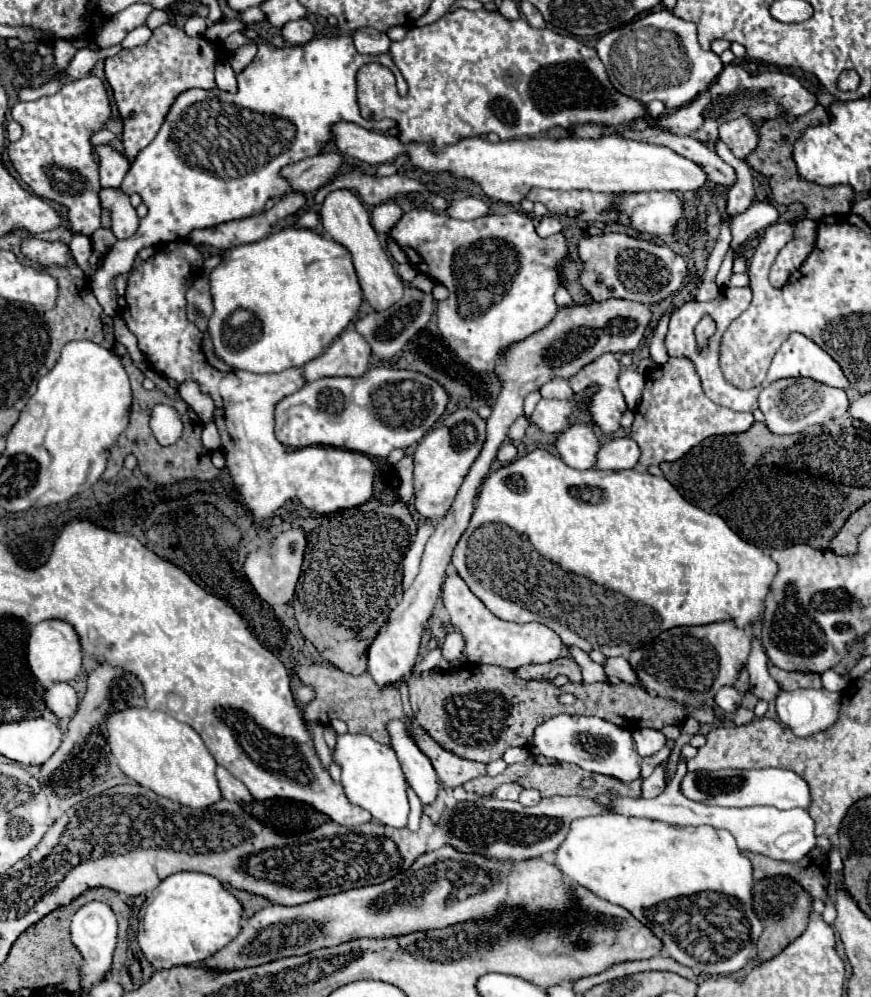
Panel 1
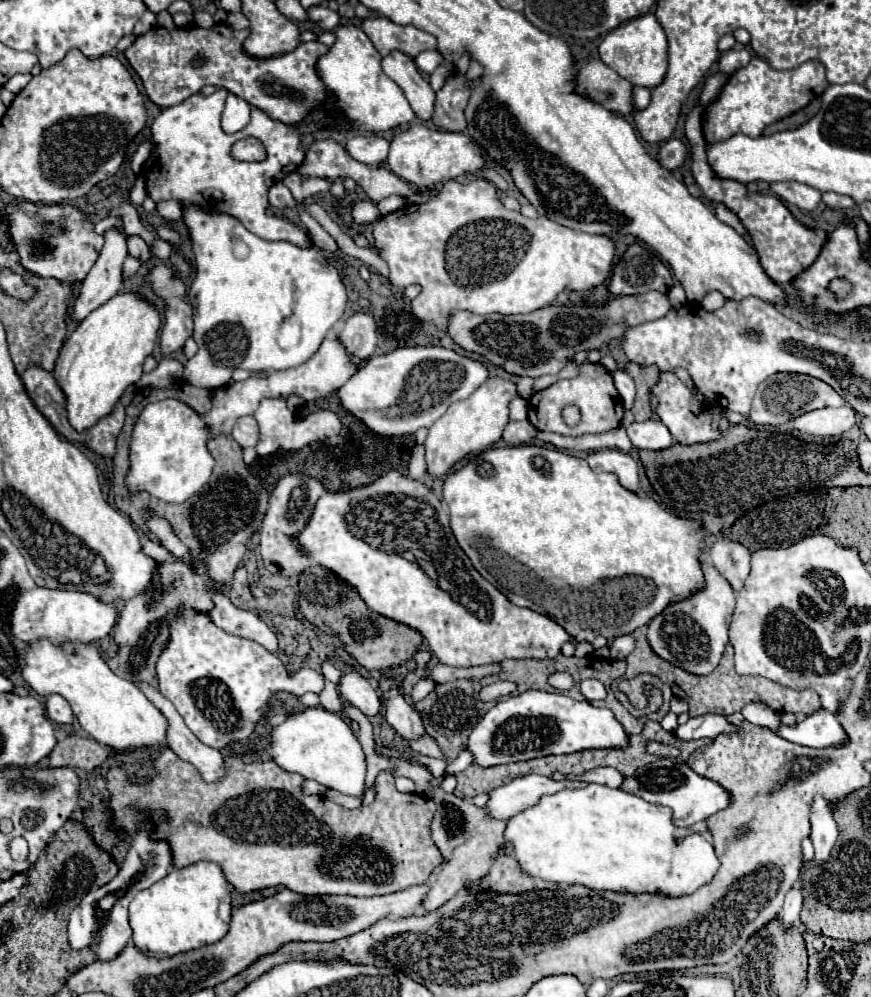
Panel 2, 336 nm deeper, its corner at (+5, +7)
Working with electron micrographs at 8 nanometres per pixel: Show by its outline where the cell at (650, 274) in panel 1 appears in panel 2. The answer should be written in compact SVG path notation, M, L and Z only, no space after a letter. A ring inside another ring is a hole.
M634 242L612 270L608 290L612 296L644 294L648 290L668 292L672 286L672 272L648 248Z

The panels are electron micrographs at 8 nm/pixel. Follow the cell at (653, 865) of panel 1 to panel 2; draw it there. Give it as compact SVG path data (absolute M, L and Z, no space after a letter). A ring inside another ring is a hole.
M590 784L584 790L560 790L542 798L536 806L508 820L506 838L514 844L514 858L532 876L560 884L582 884L592 890L612 890L620 894L662 894L680 898L708 884L720 868L716 850L706 834L692 832L678 836L672 822L672 810L650 804L640 796L620 788Z

